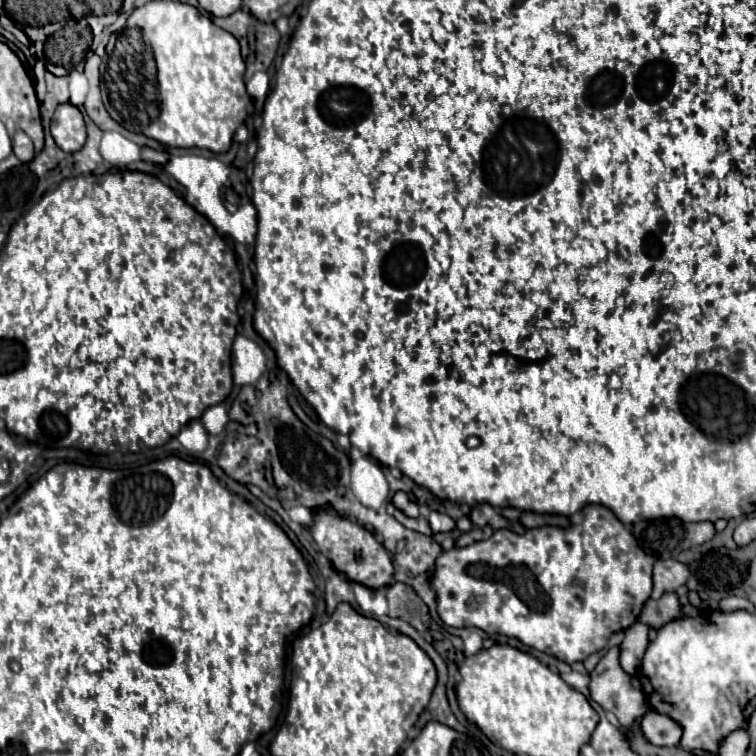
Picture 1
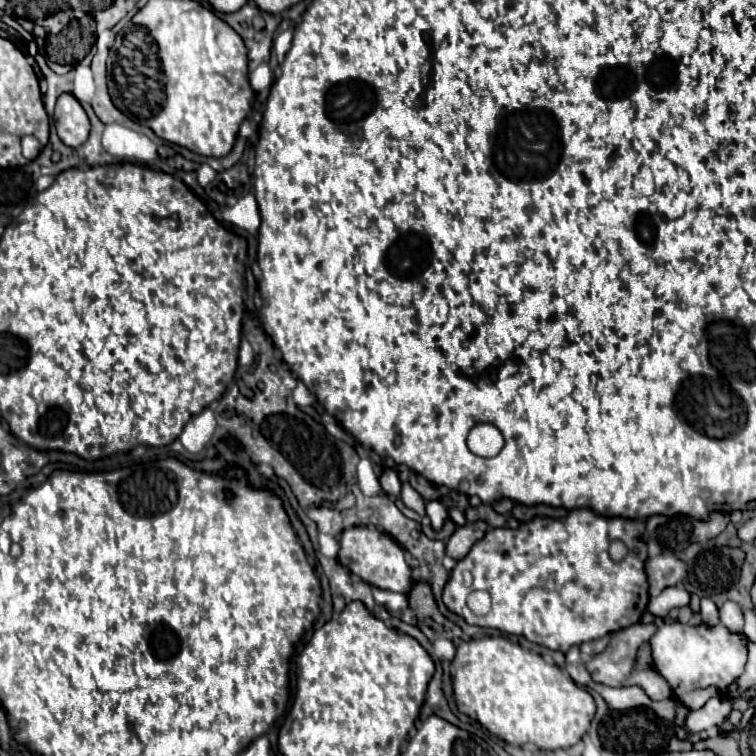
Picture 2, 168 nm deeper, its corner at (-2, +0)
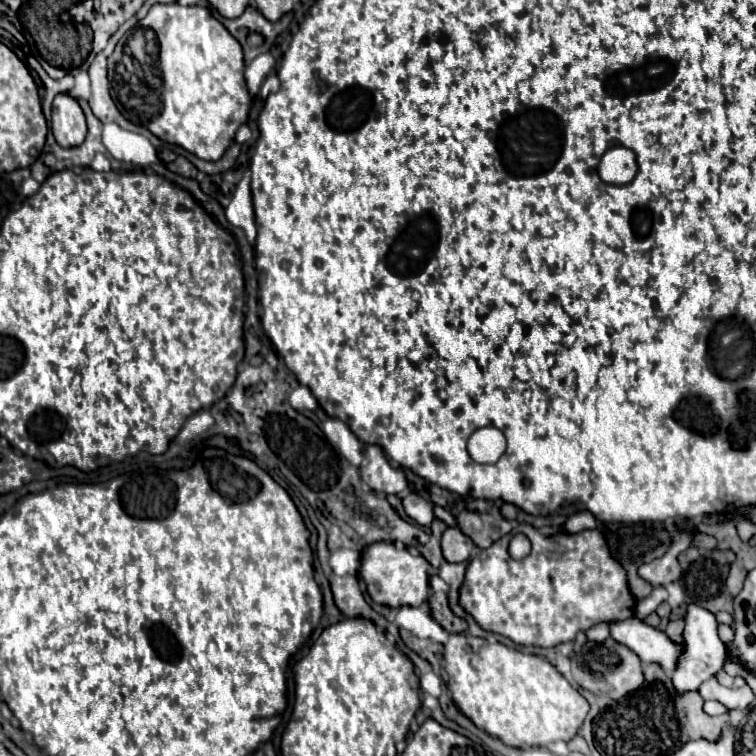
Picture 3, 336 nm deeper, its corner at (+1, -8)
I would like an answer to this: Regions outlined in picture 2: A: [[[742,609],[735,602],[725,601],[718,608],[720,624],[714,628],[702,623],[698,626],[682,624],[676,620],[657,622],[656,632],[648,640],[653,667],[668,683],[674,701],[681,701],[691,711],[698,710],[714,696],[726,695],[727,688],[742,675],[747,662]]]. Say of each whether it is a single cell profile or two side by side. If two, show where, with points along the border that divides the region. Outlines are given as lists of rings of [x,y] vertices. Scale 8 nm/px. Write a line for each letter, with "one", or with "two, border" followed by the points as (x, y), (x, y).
A: two, border (720, 624), (722, 623), (730, 631), (743, 635)

